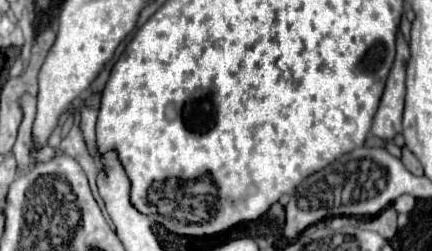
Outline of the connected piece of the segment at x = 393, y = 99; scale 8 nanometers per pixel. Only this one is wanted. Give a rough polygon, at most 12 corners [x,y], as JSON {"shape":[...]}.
{"shape":[[399,34],[397,58],[373,118],[371,134],[401,132],[409,46]]}

